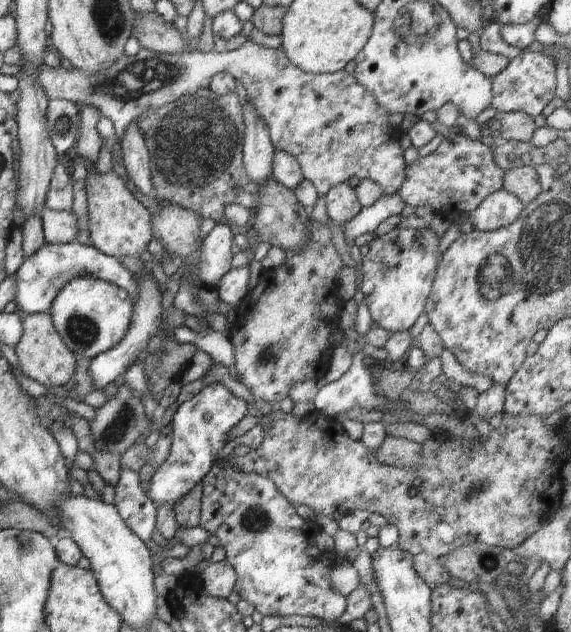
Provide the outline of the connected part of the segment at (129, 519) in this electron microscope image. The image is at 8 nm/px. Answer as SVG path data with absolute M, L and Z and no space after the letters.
M122 466L114 491L113 505L119 516L125 520L133 534L147 543L156 530L157 507L141 488L138 473Z

